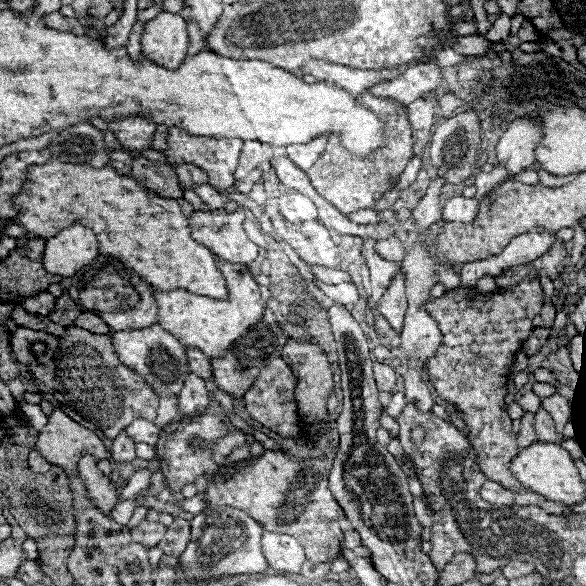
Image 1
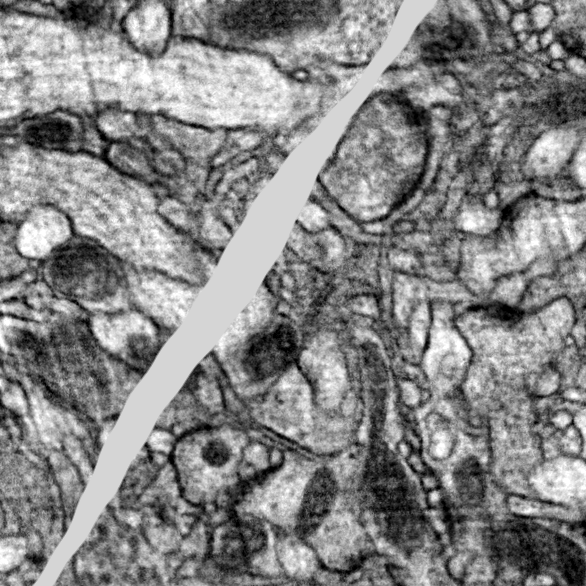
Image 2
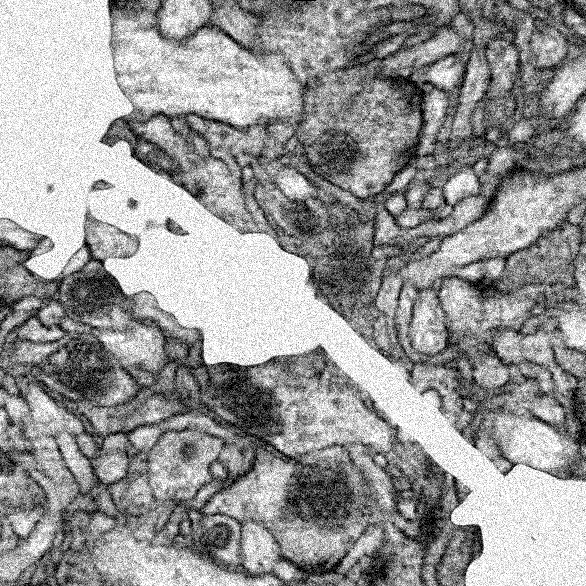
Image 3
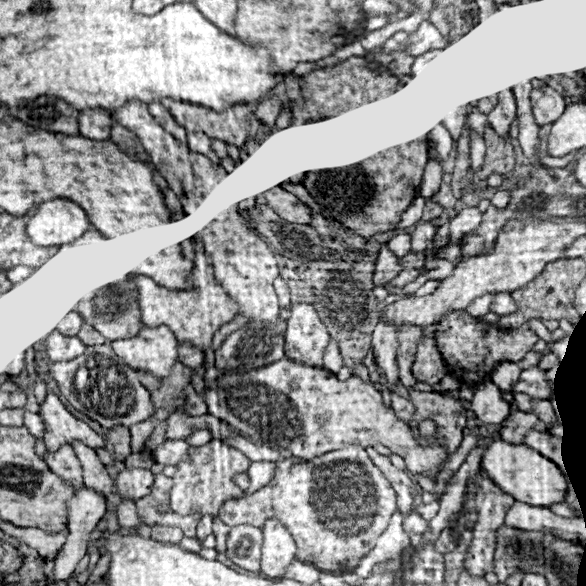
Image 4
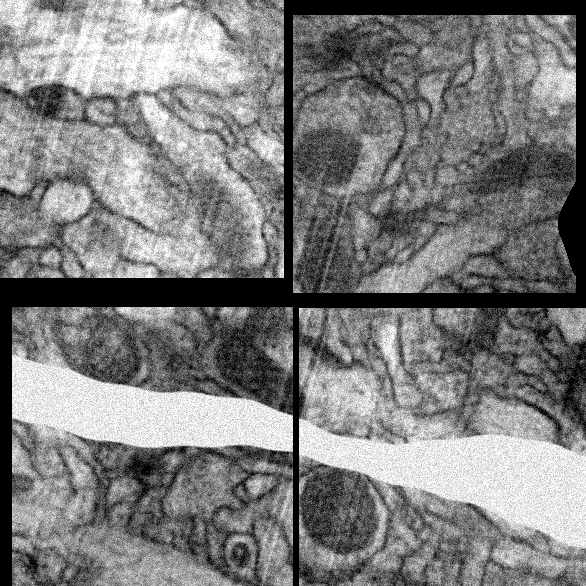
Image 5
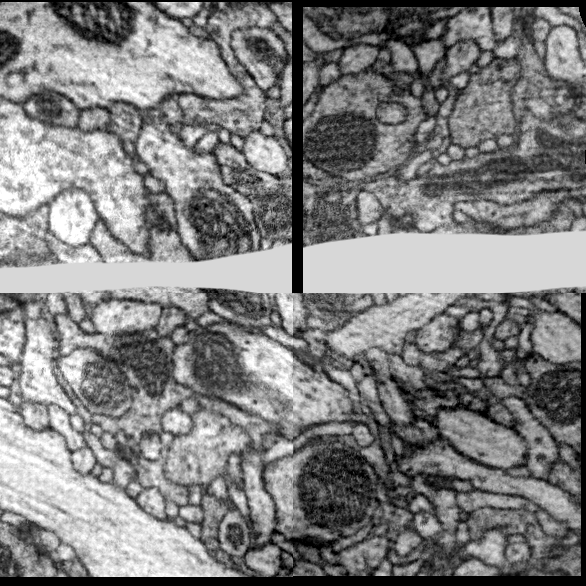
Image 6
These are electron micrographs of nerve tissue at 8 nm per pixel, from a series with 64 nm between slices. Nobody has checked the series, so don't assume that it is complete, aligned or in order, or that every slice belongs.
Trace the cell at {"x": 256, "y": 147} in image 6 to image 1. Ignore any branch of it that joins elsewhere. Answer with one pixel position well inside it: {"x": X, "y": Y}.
{"x": 297, "y": 208}

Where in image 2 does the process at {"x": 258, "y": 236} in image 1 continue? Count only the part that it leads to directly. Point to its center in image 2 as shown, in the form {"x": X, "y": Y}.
{"x": 225, "y": 212}

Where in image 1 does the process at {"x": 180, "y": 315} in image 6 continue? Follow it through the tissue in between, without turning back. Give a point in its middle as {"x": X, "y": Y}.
{"x": 200, "y": 365}

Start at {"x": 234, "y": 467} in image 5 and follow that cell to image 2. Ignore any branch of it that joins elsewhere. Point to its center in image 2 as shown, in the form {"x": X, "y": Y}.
{"x": 208, "y": 461}

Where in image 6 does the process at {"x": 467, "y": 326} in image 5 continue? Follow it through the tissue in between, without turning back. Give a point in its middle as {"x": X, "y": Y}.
{"x": 439, "y": 336}

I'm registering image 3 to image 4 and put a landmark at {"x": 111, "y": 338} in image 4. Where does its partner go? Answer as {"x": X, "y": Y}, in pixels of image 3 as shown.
{"x": 93, "y": 325}

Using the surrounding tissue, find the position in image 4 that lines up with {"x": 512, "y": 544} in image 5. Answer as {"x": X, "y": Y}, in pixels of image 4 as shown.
{"x": 526, "y": 509}

